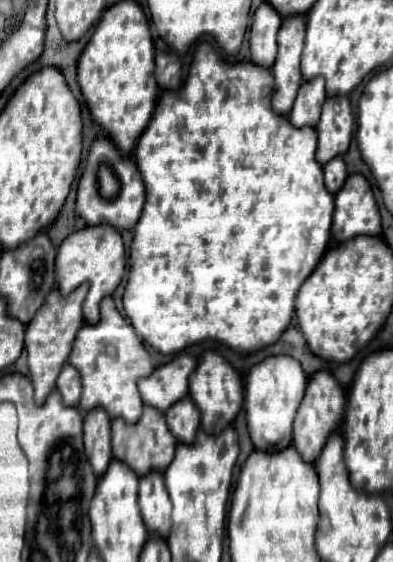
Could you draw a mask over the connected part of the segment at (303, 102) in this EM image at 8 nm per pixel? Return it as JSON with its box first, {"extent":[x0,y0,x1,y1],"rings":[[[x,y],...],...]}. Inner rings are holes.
{"extent":[289,77,327,127],"rings":[[[315,77],[313,81],[303,83],[299,93],[297,93],[291,115],[289,115],[291,125],[315,127],[319,123],[319,113],[321,113],[325,99],[327,99],[327,93],[325,93],[323,77]]]}

